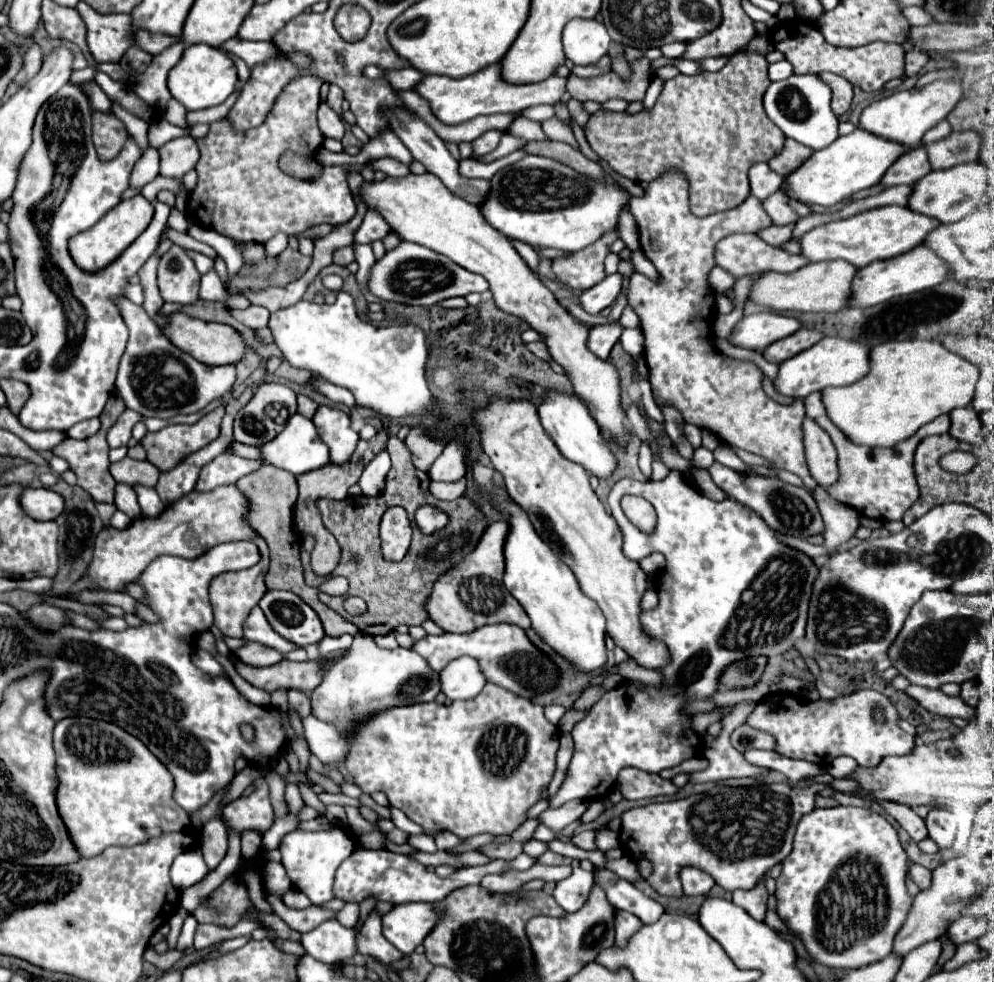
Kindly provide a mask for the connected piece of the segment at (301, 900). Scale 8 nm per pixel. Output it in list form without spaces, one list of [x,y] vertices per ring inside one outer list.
[[[288,889],[284,895],[282,895],[282,901],[286,903],[286,905],[290,905],[290,907],[308,907],[310,905],[310,901],[308,901],[308,897],[300,891],[300,889]]]

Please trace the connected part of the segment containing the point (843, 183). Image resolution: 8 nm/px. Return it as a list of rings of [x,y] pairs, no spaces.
[[[856,127],[850,135],[838,137],[832,145],[828,145],[822,151],[814,151],[812,157],[798,167],[792,175],[784,179],[786,193],[792,199],[804,201],[804,203],[816,203],[822,207],[830,207],[840,203],[842,199],[850,197],[852,193],[860,189],[868,189],[872,185],[878,185],[886,169],[904,153],[908,151],[906,145],[888,141],[880,135],[874,135],[870,131],[864,131]]]

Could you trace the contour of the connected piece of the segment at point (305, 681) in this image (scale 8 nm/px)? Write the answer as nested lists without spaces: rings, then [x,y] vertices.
[[[332,653],[326,655],[318,661],[304,661],[304,663],[294,663],[294,661],[282,661],[280,665],[274,667],[264,667],[264,669],[254,669],[252,665],[242,665],[242,661],[232,659],[236,673],[252,683],[258,689],[264,689],[268,693],[286,687],[286,689],[304,689],[312,691],[320,685],[324,671],[328,669],[328,663],[338,659],[342,653]]]

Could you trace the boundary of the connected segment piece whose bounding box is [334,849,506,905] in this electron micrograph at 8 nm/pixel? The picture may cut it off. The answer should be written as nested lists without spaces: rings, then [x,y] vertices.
[[[356,849],[336,871],[334,877],[334,897],[346,903],[362,903],[368,897],[376,901],[388,901],[394,905],[410,903],[410,901],[442,901],[446,895],[454,890],[467,886],[480,884],[482,877],[488,873],[500,873],[504,869],[504,861],[492,861],[488,865],[460,868],[454,875],[443,879],[434,871],[414,869],[414,859],[392,853],[386,849]]]

